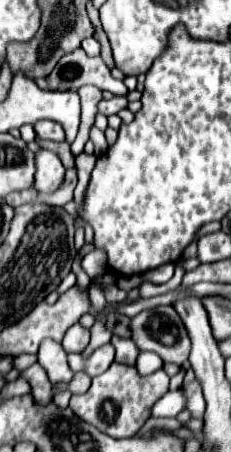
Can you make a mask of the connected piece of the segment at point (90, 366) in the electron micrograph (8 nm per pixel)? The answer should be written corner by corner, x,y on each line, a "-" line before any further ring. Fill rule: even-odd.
112,344
100,346
88,358
82,354
68,354
68,364
72,368
76,368
76,372
86,372
88,376
98,376
98,374
106,372
112,362
114,362

